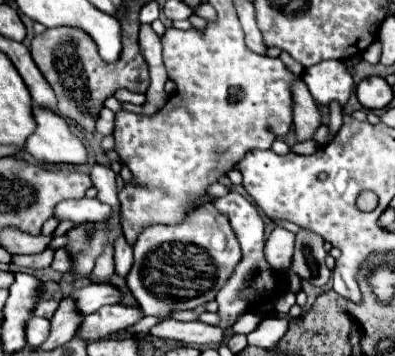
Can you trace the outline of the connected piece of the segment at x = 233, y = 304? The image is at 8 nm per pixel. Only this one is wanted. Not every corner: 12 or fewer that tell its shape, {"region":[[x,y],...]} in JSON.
{"region":[[244,195],[214,201],[242,261],[218,292],[218,327],[284,293],[264,256],[264,221]]}

